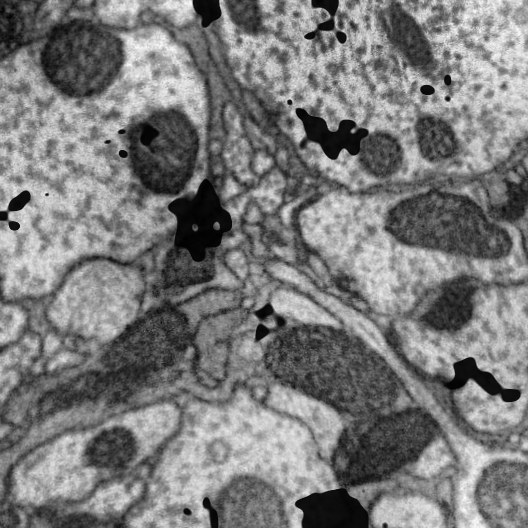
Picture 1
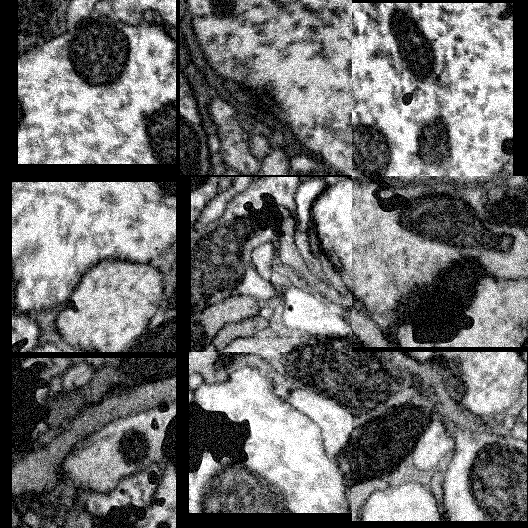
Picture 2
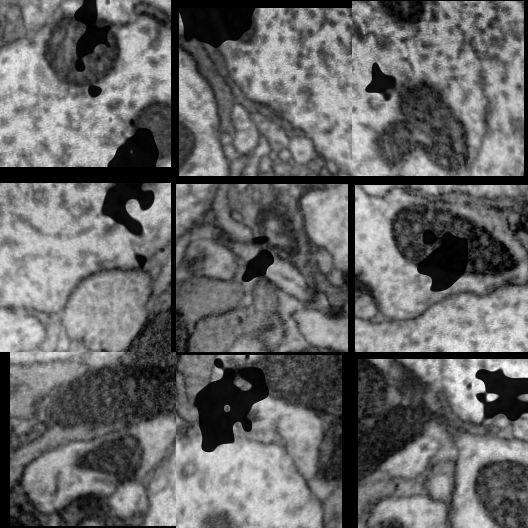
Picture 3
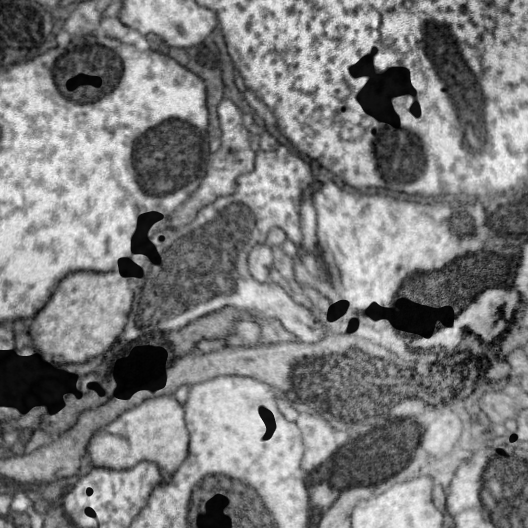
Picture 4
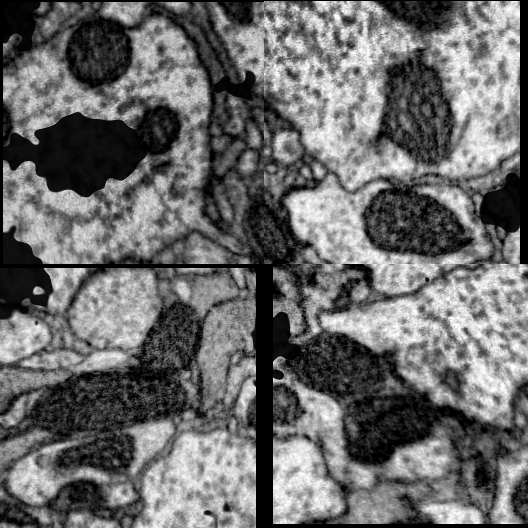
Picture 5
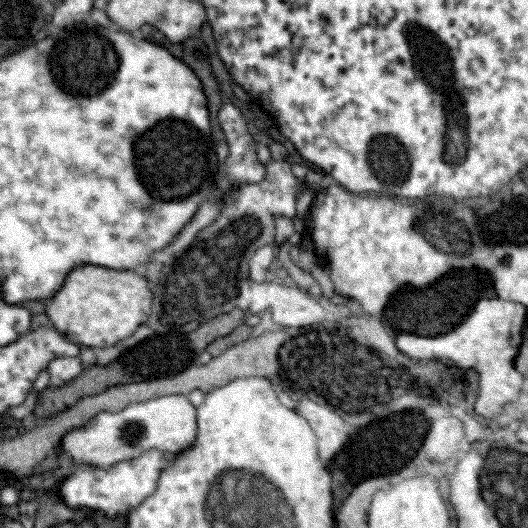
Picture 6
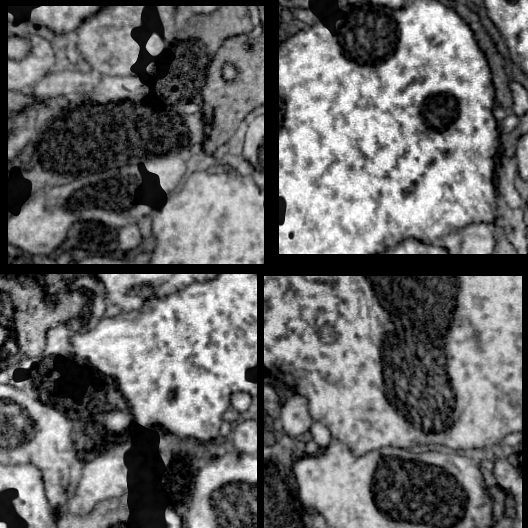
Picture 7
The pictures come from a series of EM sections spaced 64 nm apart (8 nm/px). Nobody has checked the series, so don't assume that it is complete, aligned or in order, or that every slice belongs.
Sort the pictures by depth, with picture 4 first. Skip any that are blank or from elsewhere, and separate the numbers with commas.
4, 6, 2, 1, 3, 5, 7

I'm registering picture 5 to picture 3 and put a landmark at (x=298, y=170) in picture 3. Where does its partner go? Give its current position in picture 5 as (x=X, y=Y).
(x=276, y=170)

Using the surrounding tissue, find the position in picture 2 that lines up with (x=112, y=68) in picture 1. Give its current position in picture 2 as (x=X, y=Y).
(x=124, y=60)

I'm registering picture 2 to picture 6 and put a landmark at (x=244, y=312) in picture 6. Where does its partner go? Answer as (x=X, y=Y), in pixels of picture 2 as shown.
(x=255, y=305)

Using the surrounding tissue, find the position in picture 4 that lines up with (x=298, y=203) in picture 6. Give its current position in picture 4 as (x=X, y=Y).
(x=289, y=197)

